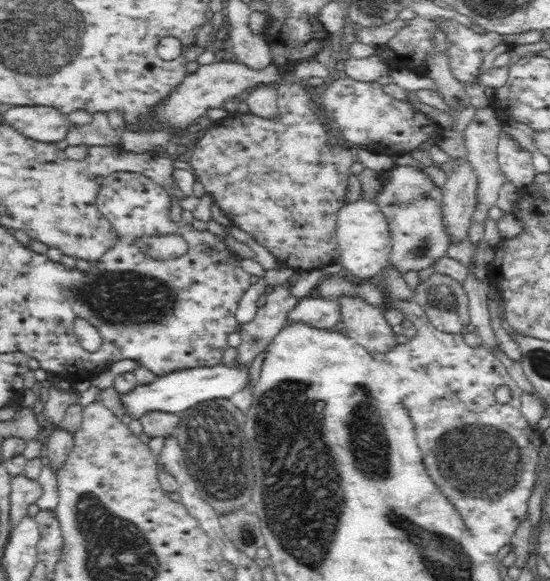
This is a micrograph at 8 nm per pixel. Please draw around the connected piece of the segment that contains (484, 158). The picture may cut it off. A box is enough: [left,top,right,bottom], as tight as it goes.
[462,106,508,245]

